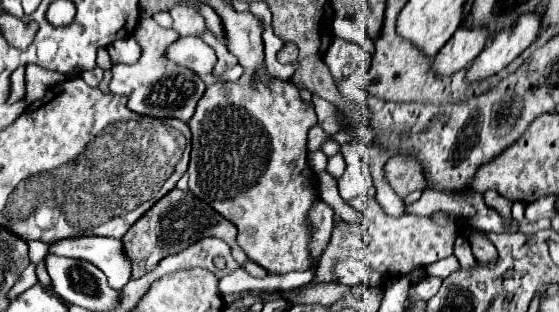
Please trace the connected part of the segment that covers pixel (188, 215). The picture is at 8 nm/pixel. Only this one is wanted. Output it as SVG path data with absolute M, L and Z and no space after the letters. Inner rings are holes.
M172 188L162 200L158 200L158 204L154 204L154 208L150 208L150 212L146 212L146 216L142 216L142 220L138 220L138 224L134 224L134 228L130 228L130 232L126 232L126 236L122 238L122 242L126 244L126 254L132 260L132 278L140 278L146 272L150 272L158 260L162 260L164 256L172 254L172 252L180 252L182 248L186 248L188 244L206 238L206 236L216 236L226 240L226 244L232 248L232 256L236 262L246 262L248 256L242 252L242 248L236 244L236 226L232 222L228 222L224 216L220 216L214 208L210 208L203 200L196 198L190 190L178 190Z

